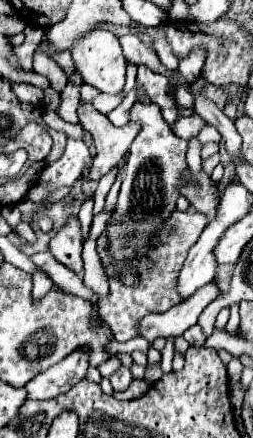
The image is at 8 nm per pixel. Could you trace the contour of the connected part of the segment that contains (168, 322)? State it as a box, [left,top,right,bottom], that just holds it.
[140,279,220,343]

